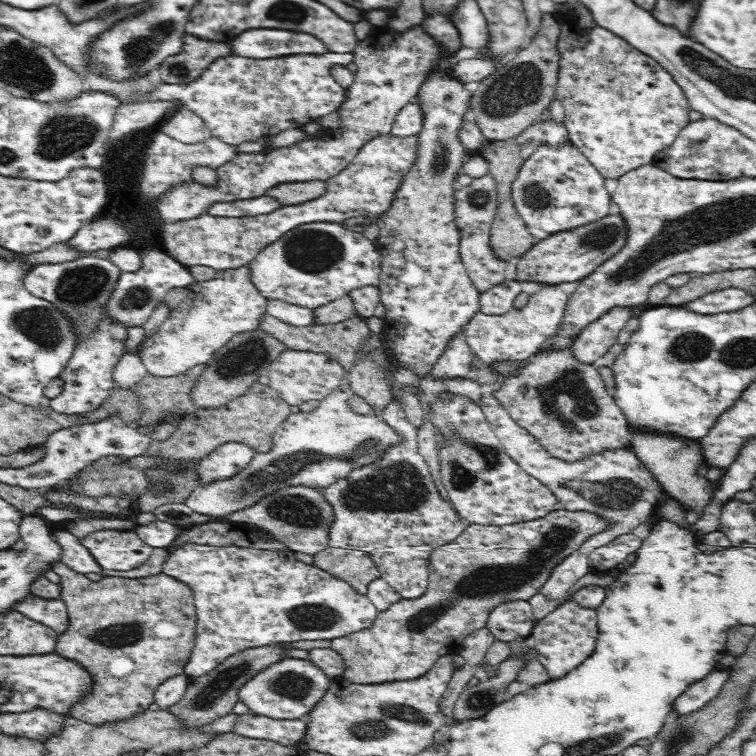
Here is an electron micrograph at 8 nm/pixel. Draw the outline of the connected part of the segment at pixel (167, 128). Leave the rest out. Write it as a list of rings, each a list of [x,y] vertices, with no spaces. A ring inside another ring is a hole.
[[[185,107],[164,122],[157,130],[184,144],[195,145],[211,137],[205,123]]]

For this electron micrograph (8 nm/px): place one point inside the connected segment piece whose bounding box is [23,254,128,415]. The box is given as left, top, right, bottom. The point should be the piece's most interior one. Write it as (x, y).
(80, 289)

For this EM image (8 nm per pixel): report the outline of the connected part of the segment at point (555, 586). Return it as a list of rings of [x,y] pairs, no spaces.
[[[494,395],[482,397],[481,400],[481,409],[484,411],[488,424],[499,438],[502,448],[514,462],[546,485],[552,491],[553,496],[556,496],[562,508],[568,509],[569,512],[598,513],[608,524],[606,530],[588,538],[579,550],[553,568],[552,574],[549,575],[539,593],[548,601],[555,602],[564,599],[574,583],[582,576],[589,574],[591,569],[588,566],[587,557],[594,550],[632,532],[637,526],[649,525],[652,530],[662,519],[667,519],[660,512],[659,506],[661,499],[665,501],[662,485],[632,450],[604,450],[572,462],[564,461],[548,454],[537,438],[518,426],[503,407],[503,403]]]

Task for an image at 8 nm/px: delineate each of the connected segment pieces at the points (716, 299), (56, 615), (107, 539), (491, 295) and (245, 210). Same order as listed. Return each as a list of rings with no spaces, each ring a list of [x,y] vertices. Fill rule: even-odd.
[[[727,288],[711,292],[686,304],[692,312],[705,314],[720,314],[742,310],[755,300],[747,292],[738,288]]]
[[[30,596],[18,602],[13,610],[54,629],[58,635],[68,630],[68,609],[62,599],[42,599]]]
[[[98,530],[82,541],[102,570],[129,571],[150,560],[154,547],[140,539],[136,530]]]
[[[505,279],[502,284],[479,294],[479,312],[492,316],[506,314],[511,308],[514,308],[514,300],[521,290],[524,288],[520,282]]]
[[[263,195],[257,198],[216,202],[216,204],[212,204],[212,208],[208,210],[208,213],[210,215],[244,218],[270,214],[272,211],[282,207],[282,201],[272,196]]]

